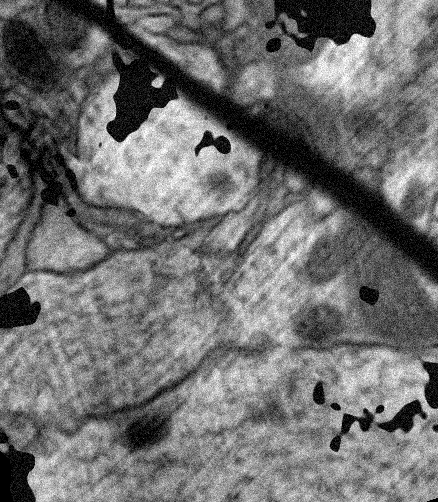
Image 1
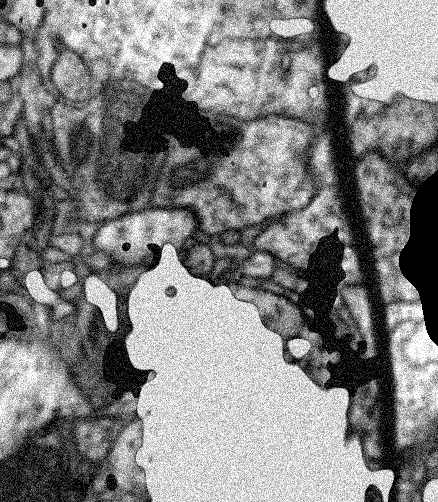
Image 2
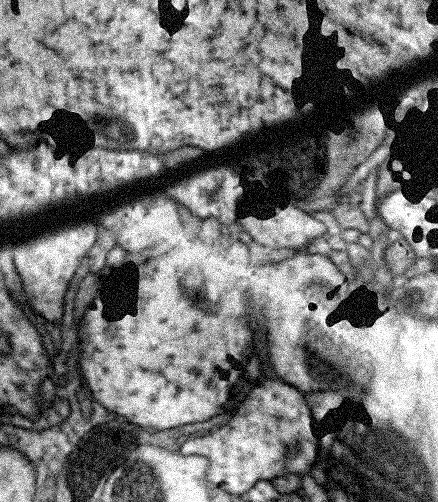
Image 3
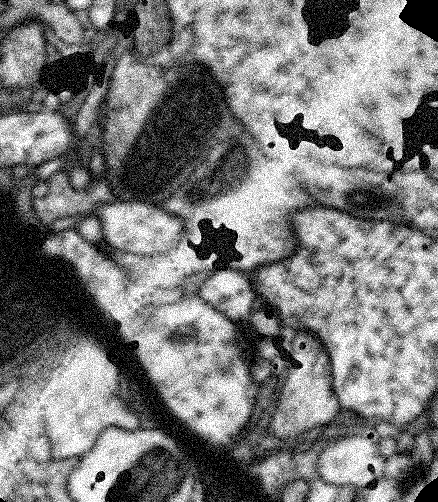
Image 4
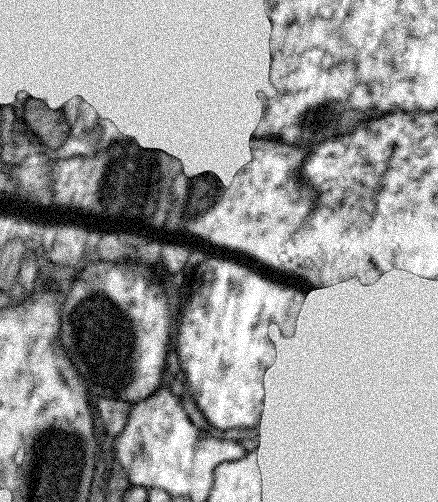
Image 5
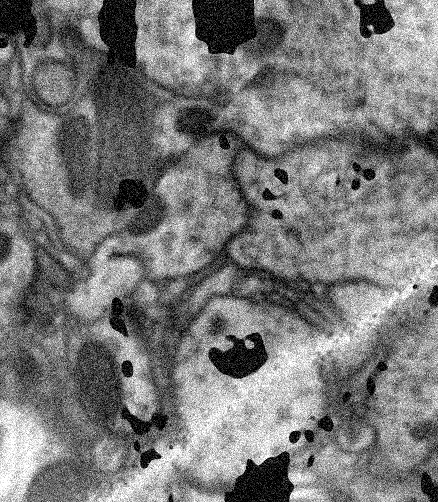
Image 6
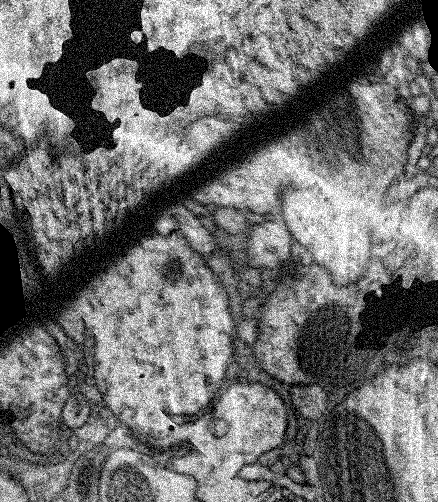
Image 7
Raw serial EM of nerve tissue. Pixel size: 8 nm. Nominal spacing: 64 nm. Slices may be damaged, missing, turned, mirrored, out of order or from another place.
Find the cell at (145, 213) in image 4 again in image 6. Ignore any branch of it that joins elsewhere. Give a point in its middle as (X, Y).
(94, 286)

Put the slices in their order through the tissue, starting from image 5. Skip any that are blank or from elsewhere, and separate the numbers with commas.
5, 4, 3, 2, 1, 7, 6

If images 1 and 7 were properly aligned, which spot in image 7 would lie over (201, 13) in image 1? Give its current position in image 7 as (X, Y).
(286, 475)

